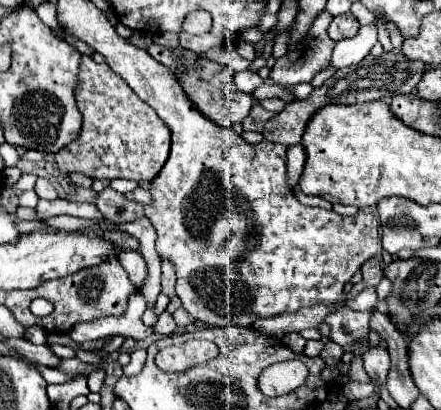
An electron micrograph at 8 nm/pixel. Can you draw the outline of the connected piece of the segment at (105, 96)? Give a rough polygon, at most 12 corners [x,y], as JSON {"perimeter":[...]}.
{"perimeter":[[82,56],[78,140],[62,174],[150,182],[168,126],[110,70]]}

